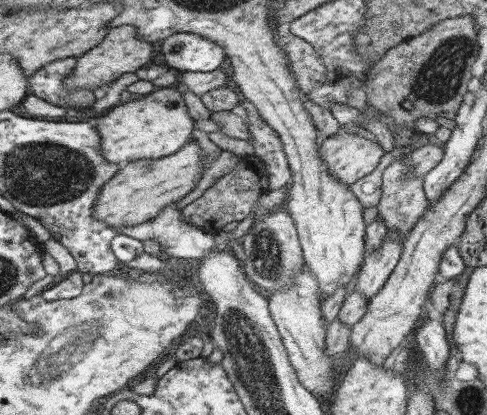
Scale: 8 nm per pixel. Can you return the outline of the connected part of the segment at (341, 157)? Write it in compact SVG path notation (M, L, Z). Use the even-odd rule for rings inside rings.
M344 130L324 139L318 152L333 178L349 187L369 175L385 154L375 140Z

